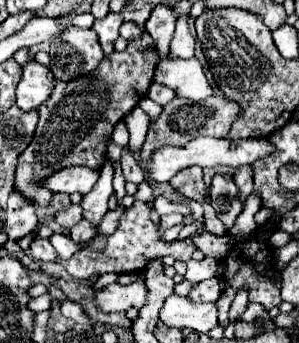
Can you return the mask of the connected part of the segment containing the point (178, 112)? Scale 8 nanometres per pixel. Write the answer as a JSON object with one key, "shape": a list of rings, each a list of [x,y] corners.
{"shape":[[[211,96],[209,100],[201,100],[201,102],[175,98],[169,104],[165,104],[159,118],[149,124],[149,132],[147,132],[147,140],[143,144],[141,156],[149,158],[151,152],[161,148],[163,144],[167,144],[167,146],[185,146],[187,142],[191,142],[197,136],[225,138],[229,134],[229,126],[233,124],[233,120],[237,120],[239,110],[241,108],[235,102],[231,102],[223,96]]]}

